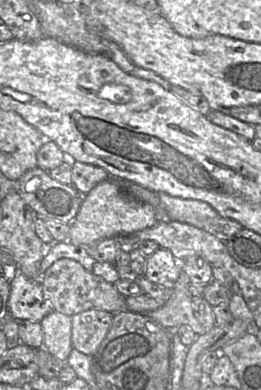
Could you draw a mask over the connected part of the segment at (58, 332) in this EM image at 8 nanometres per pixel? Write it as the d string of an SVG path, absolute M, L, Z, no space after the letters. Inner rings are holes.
M53 310L41 320L40 325L43 331L42 348L65 363L73 349L71 317Z

